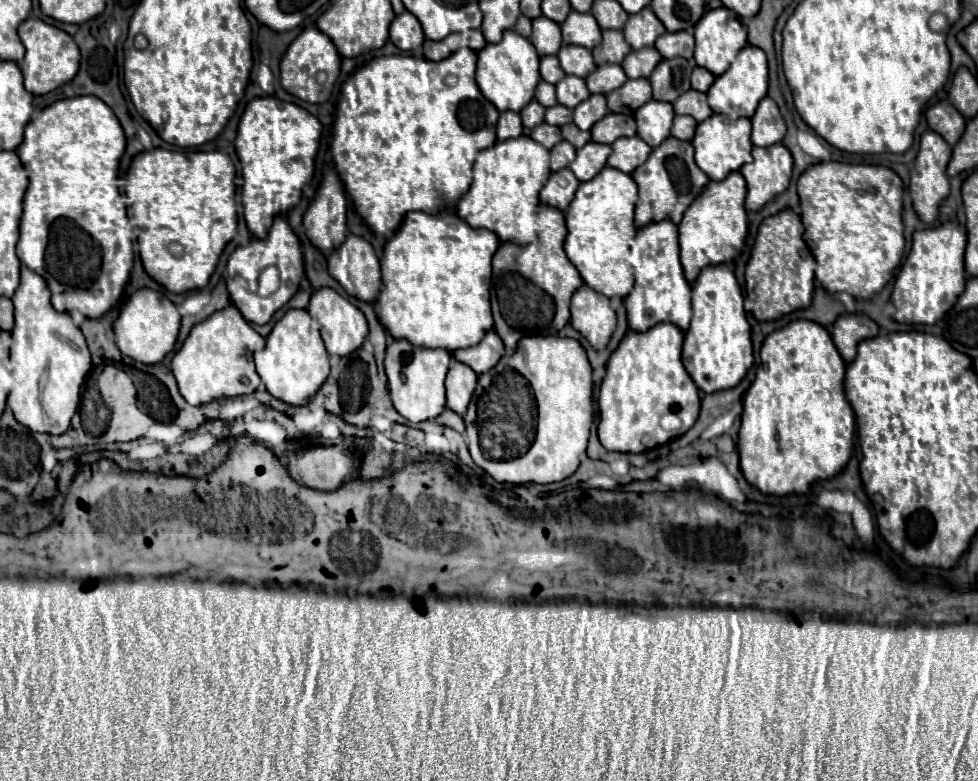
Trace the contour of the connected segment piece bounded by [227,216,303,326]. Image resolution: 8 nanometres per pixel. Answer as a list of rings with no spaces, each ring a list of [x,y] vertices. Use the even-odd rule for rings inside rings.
[[[277,216],[271,232],[265,240],[251,240],[247,246],[239,246],[227,260],[227,290],[231,294],[231,302],[233,306],[243,314],[243,318],[247,322],[253,324],[267,324],[271,320],[271,316],[291,300],[291,296],[299,290],[299,282],[303,278],[303,256],[301,256],[301,246],[297,236],[293,234],[291,226]],[[267,266],[277,266],[281,272],[281,286],[275,294],[261,298],[257,294],[257,278],[263,272],[263,268]]]

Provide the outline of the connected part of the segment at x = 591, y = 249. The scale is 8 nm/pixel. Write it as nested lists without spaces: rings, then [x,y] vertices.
[[[605,166],[593,180],[579,184],[573,202],[565,212],[569,230],[565,238],[567,258],[579,270],[583,282],[607,298],[625,298],[633,288],[633,274],[625,254],[629,252],[629,242],[637,232],[633,224],[635,202],[635,180],[625,172]]]

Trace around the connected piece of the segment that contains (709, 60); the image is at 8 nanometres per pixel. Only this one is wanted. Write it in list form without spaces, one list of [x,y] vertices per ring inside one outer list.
[[[717,8],[717,10],[709,10],[697,24],[695,24],[695,62],[697,66],[709,70],[715,76],[721,76],[733,56],[739,54],[741,48],[747,46],[747,28],[745,24],[739,20],[739,16],[735,16],[735,12],[731,12],[729,8]]]

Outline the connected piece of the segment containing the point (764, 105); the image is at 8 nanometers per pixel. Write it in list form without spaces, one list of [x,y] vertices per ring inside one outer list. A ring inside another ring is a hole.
[[[763,98],[759,102],[759,108],[751,118],[751,122],[753,122],[751,142],[755,146],[767,148],[771,144],[779,144],[785,136],[785,122],[779,114],[777,104],[771,98]]]

